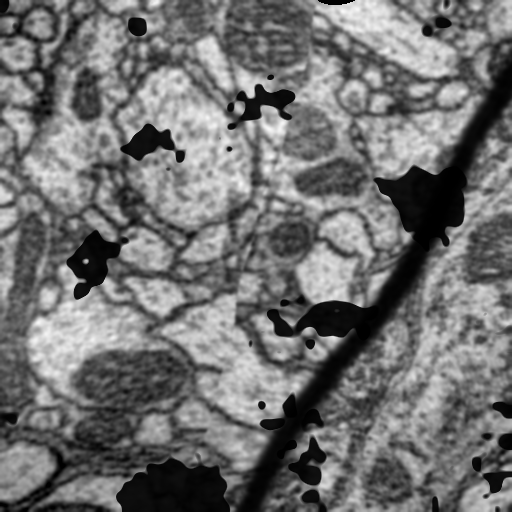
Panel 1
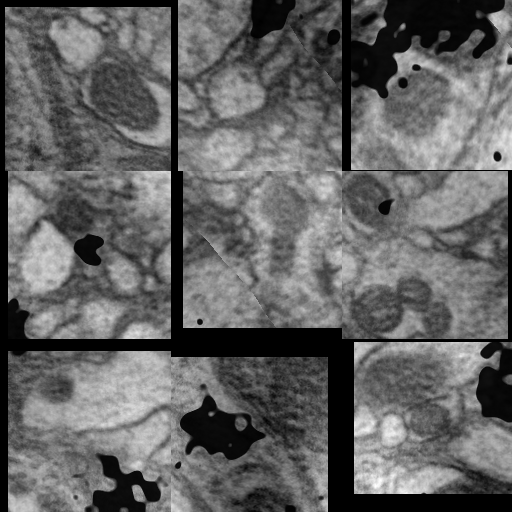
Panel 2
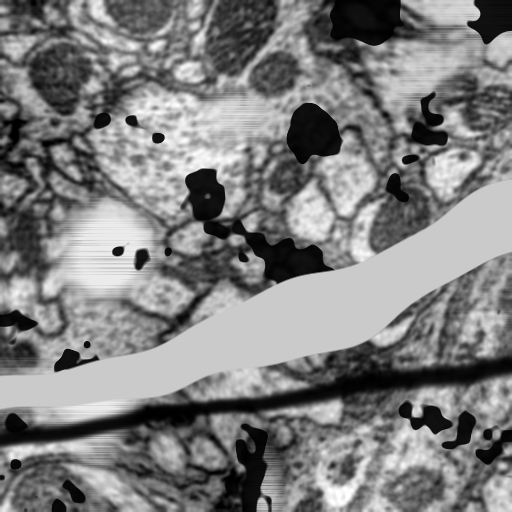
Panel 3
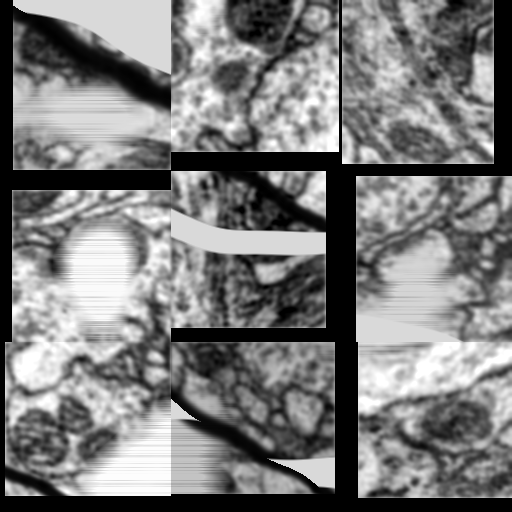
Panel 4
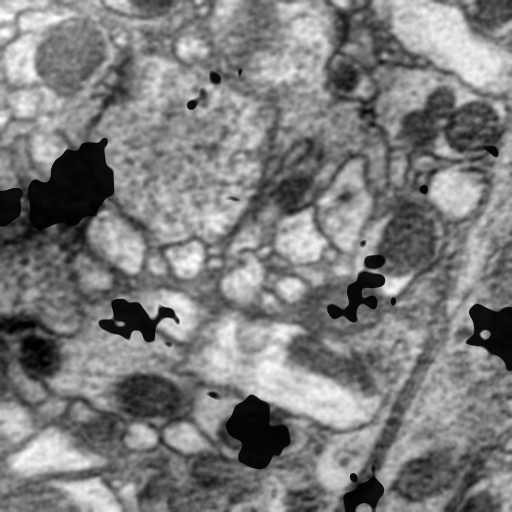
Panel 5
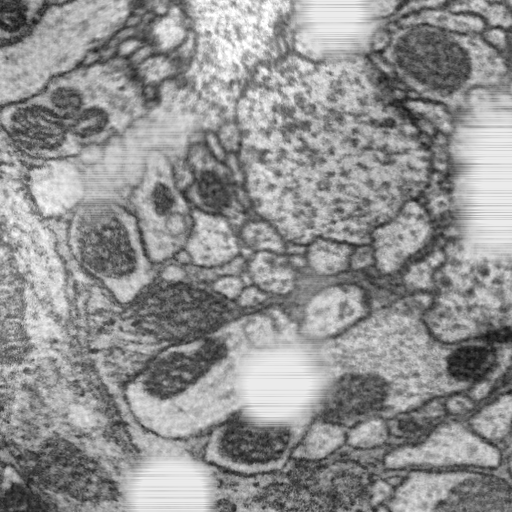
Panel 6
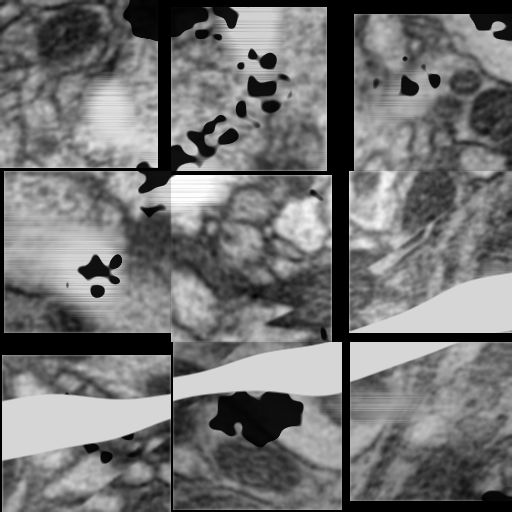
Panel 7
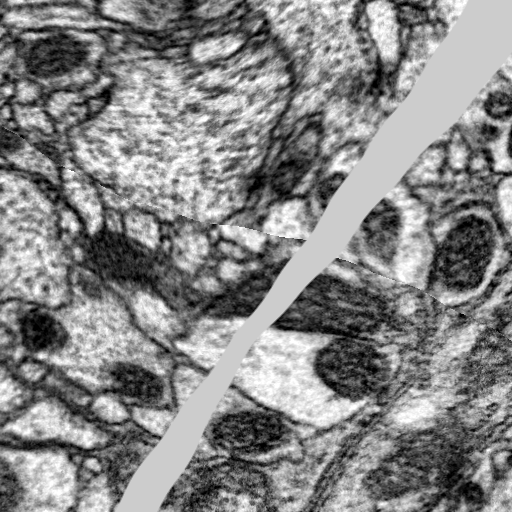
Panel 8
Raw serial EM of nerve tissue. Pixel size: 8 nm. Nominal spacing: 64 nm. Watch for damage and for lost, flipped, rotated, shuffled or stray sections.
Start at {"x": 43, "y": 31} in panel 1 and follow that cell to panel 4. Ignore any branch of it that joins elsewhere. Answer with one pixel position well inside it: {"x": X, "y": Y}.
{"x": 155, "y": 216}

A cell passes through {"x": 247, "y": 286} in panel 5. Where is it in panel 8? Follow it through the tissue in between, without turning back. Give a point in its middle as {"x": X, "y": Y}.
{"x": 187, "y": 245}

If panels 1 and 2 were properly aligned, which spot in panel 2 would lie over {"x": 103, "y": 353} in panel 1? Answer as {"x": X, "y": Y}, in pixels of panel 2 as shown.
{"x": 437, "y": 346}

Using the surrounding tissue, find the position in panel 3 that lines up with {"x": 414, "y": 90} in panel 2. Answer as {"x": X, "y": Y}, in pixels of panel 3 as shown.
{"x": 274, "y": 66}

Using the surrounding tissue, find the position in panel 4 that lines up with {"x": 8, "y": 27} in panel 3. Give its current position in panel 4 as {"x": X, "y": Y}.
{"x": 168, "y": 203}

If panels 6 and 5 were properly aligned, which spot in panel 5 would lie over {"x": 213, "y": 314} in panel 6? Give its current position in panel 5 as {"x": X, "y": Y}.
{"x": 306, "y": 312}

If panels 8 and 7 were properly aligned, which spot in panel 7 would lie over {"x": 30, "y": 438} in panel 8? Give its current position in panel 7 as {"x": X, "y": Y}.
{"x": 84, "y": 491}

